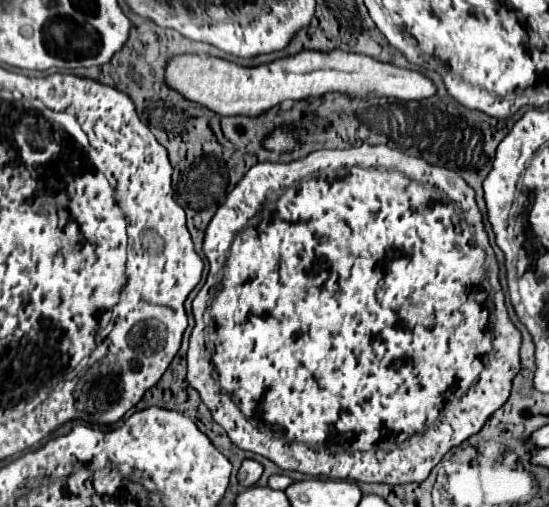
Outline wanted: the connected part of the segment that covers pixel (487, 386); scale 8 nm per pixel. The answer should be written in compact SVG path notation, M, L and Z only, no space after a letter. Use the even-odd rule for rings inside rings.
M363 144L359 148L349 148L349 150L317 150L317 152L311 152L307 158L295 160L295 162L289 162L289 164L275 164L275 162L257 164L257 166L253 166L247 172L247 176L243 176L241 184L237 184L237 188L227 196L227 200L221 204L221 208L217 210L217 214L209 222L207 232L205 232L203 252L209 258L211 270L207 274L207 282L203 284L203 288L199 290L199 294L193 300L195 328L191 332L189 350L187 350L187 366L189 366L187 380L199 392L199 396L207 404L207 408L211 410L213 420L219 426L223 426L223 430L227 432L231 442L237 444L241 450L249 450L253 454L265 456L265 458L269 458L271 462L275 462L283 470L297 470L297 472L309 474L309 476L331 476L331 478L337 478L337 480L347 480L347 476L349 476L351 480L357 480L357 482L379 482L379 484L391 484L391 486L407 484L407 482L423 482L429 476L429 472L443 460L443 456L453 446L459 446L471 434L477 434L483 428L485 420L497 408L501 408L505 404L505 400L509 398L511 380L521 368L519 366L521 334L519 334L519 330L513 326L513 322L507 316L507 308L505 308L505 302L503 302L505 300L503 298L503 290L501 290L499 280L497 280L499 266L497 266L497 260L495 260L495 252L493 252L493 248L487 242L487 234L485 234L485 228L483 228L481 212L479 212L479 208L475 204L475 192L473 192L471 186L467 186L467 182L461 176L457 176L455 172L449 172L447 168L425 164L425 160L421 160L421 158L405 156L405 154L401 154L397 150L391 150L387 146L367 146L367 144ZM377 178L381 178L379 202L377 202Z

